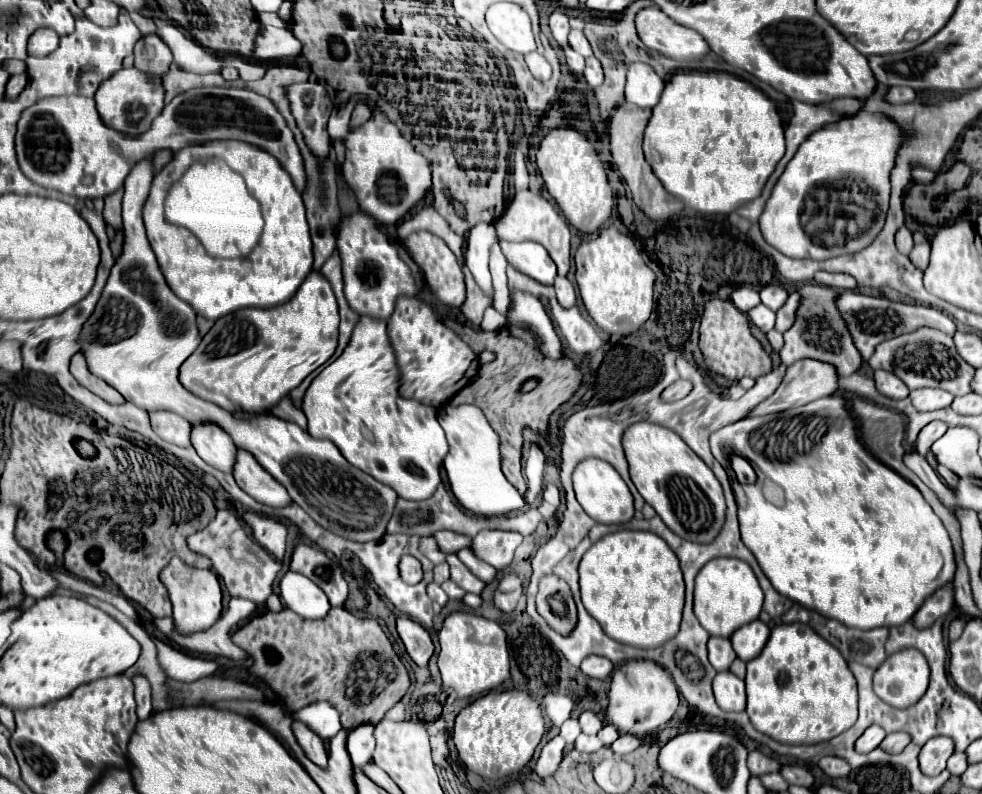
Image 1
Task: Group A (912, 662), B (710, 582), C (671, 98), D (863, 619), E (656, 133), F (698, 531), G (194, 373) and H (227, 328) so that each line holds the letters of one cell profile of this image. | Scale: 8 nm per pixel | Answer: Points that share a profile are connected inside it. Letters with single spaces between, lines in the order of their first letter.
A
B
C E
D
F
G H

